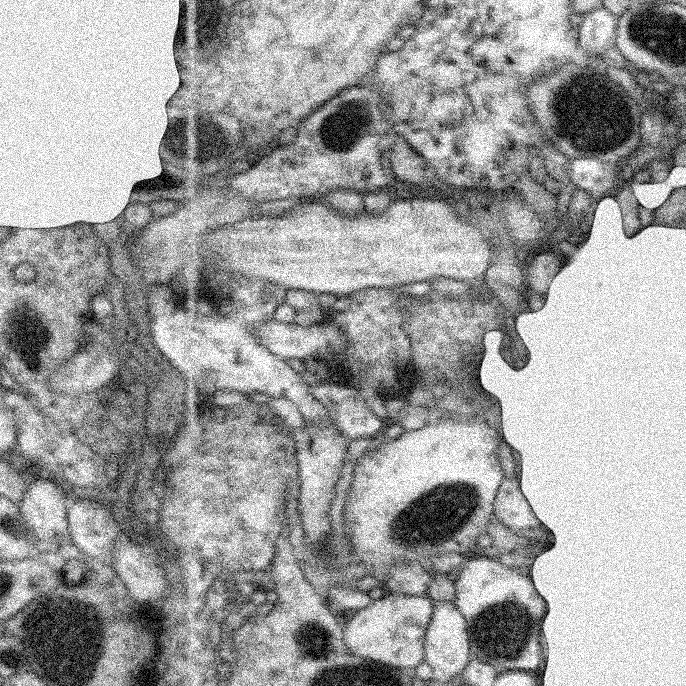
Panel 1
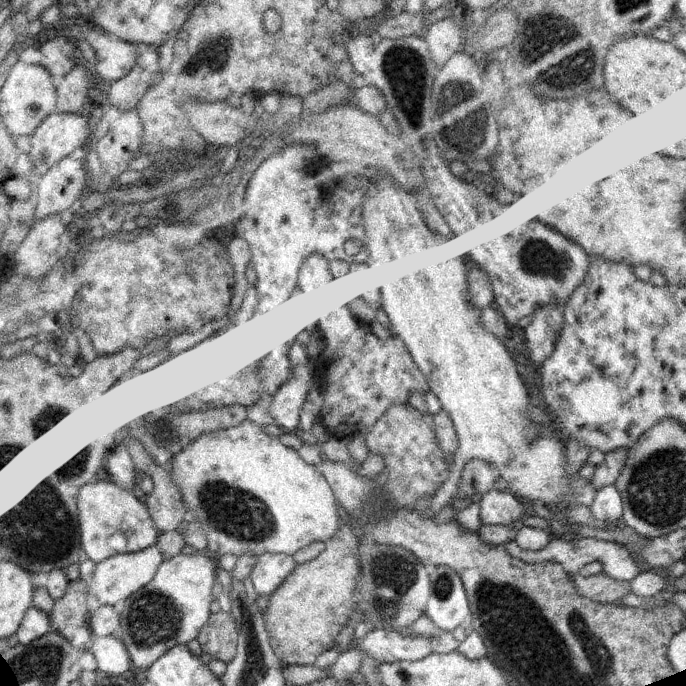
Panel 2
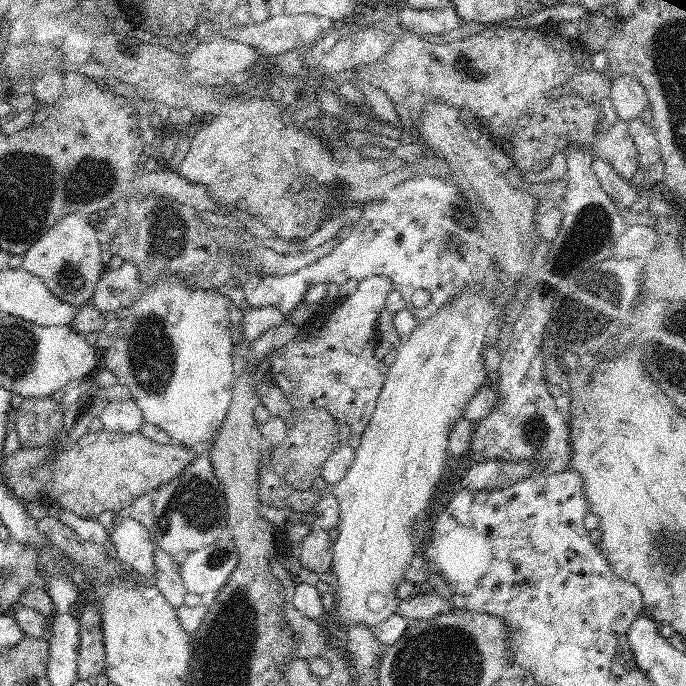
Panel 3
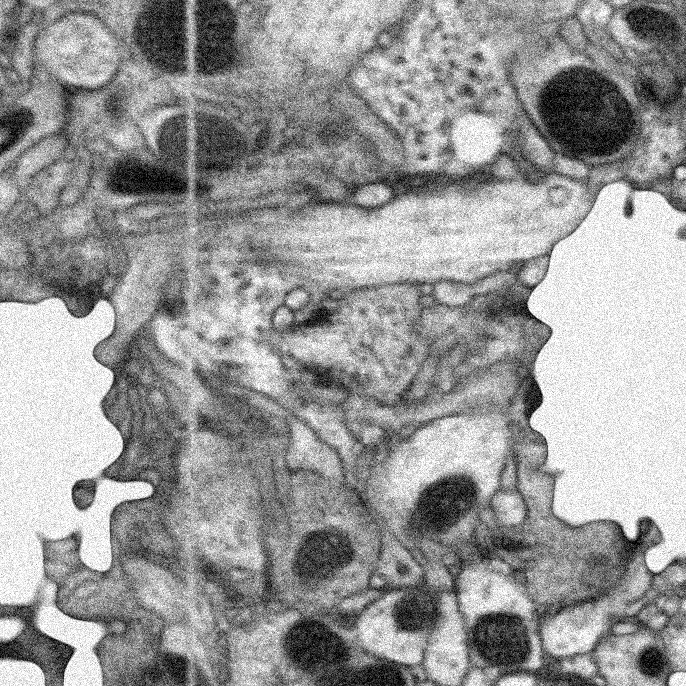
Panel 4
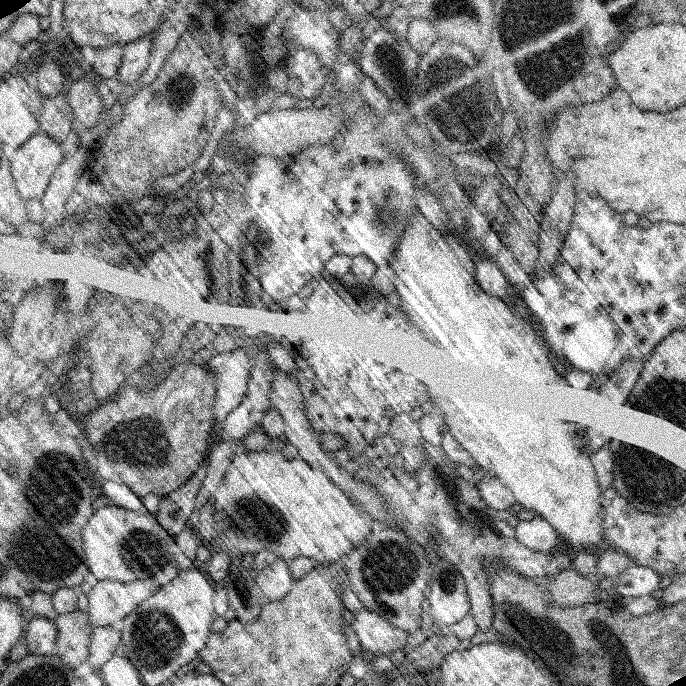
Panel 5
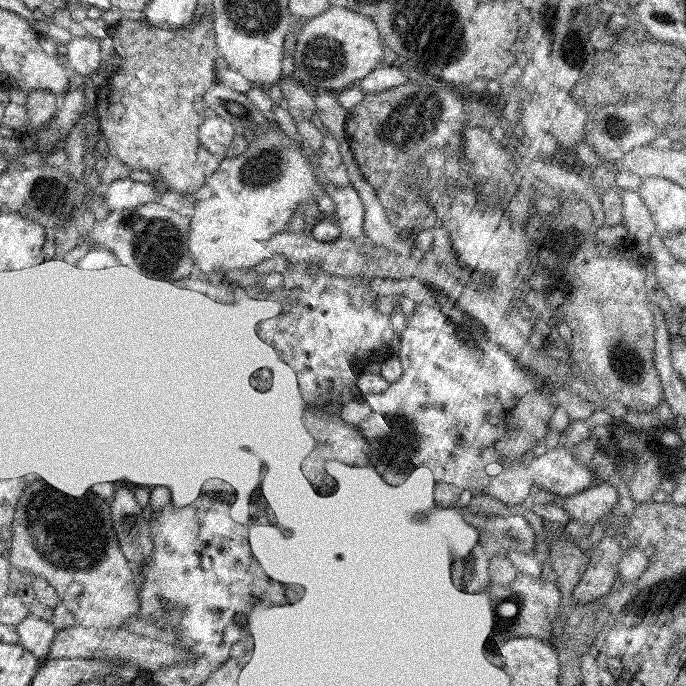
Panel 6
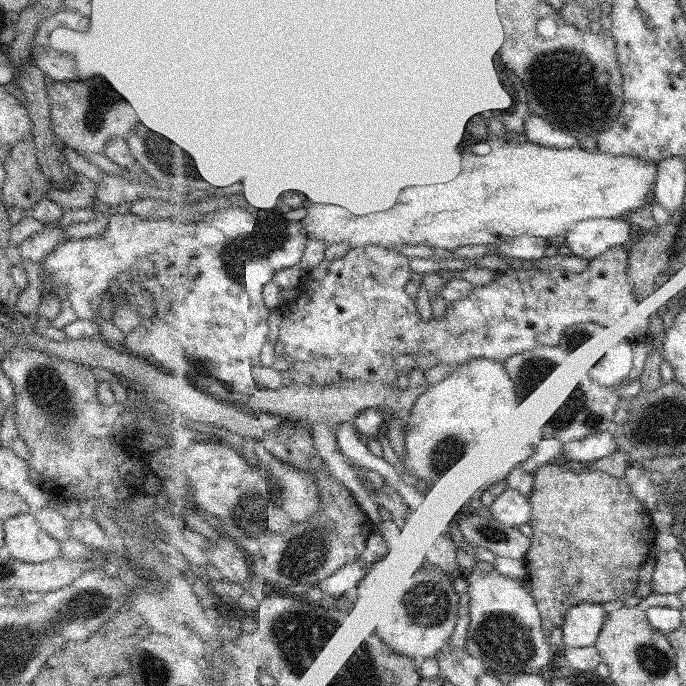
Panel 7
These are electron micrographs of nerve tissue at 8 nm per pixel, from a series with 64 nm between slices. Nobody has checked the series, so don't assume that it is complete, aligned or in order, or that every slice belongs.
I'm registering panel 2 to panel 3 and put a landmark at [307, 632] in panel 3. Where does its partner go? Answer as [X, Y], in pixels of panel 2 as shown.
[554, 557]

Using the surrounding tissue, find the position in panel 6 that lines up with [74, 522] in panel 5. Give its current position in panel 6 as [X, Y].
[390, 27]

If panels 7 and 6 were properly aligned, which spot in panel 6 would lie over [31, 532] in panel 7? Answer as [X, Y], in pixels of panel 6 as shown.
[663, 208]

